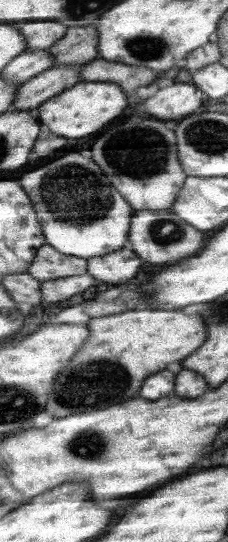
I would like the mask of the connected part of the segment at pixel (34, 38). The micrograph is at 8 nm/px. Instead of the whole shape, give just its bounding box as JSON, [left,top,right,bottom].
[16,21,68,51]

